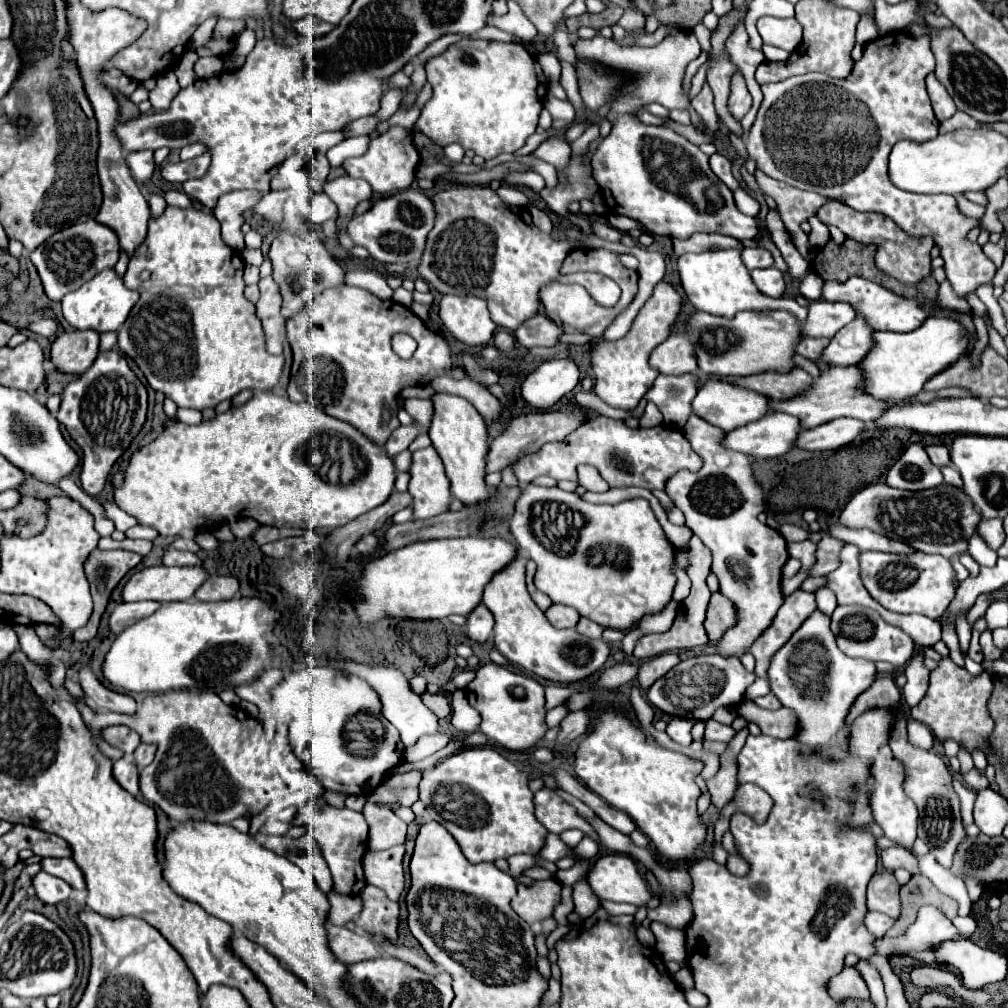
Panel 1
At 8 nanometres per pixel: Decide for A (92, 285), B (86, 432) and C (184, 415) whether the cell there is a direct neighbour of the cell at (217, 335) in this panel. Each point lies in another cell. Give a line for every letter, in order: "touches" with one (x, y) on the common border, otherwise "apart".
A: touches (133, 306)
B: touches (120, 351)
C: touches (190, 408)

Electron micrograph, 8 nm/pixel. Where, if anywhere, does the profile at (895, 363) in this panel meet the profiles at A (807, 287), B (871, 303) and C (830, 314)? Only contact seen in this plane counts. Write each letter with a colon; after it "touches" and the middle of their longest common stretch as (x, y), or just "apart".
A: apart
B: touches (903, 332)
C: apart

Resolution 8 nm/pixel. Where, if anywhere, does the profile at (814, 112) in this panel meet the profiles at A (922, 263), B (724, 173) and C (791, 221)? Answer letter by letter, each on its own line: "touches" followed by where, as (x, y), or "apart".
A: touches (889, 217)
B: apart
C: touches (767, 175)

